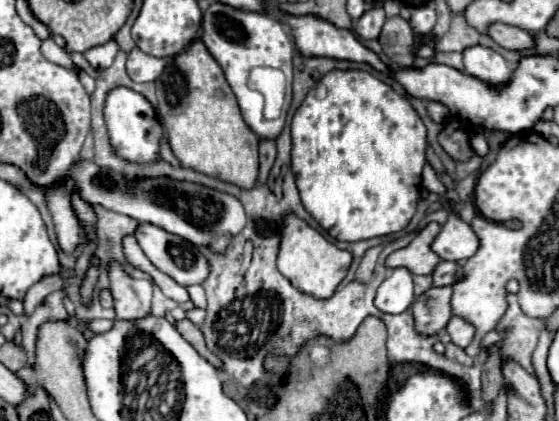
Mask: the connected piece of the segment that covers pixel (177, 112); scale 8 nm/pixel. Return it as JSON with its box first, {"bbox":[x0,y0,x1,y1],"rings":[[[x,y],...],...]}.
{"bbox":[156,39,258,189],"rings":[[[202,39],[192,41],[182,53],[174,57],[174,61],[164,69],[164,73],[156,79],[158,89],[158,111],[164,119],[164,127],[168,131],[170,147],[182,165],[188,165],[200,173],[220,177],[222,181],[234,183],[242,189],[252,189],[258,179],[258,135],[244,123],[240,115],[240,107],[232,89],[228,87],[224,73],[216,59],[208,53]]]}

